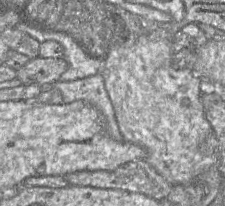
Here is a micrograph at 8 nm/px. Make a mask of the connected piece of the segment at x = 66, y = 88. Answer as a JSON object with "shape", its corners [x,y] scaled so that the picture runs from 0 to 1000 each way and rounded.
{"shape":[[[449,354],[324,393],[249,393],[236,413],[187,422],[191,442],[231,422],[258,432],[276,456],[280,500],[360,485],[400,505],[444,549],[480,660],[511,684],[551,684]]]}

